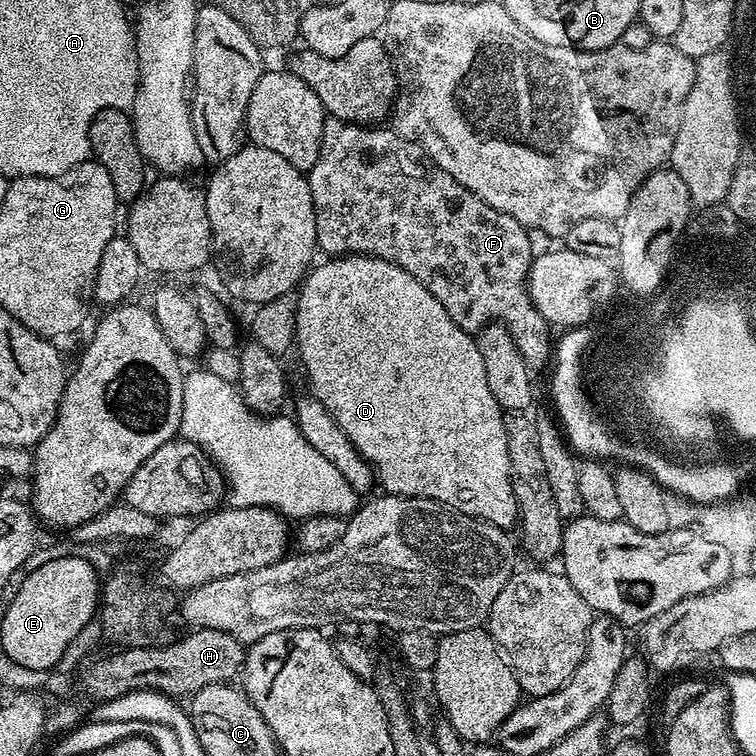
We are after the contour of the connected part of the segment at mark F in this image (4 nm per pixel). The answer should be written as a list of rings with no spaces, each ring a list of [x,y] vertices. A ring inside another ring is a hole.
[[[325,119],[324,137],[318,154],[318,162],[314,162],[314,166],[306,174],[310,194],[314,202],[317,249],[328,258],[337,256],[373,256],[406,270],[406,274],[414,274],[414,278],[418,278],[418,282],[422,282],[422,286],[426,286],[426,290],[430,290],[430,294],[434,294],[434,298],[438,298],[438,302],[442,302],[446,314],[450,314],[452,321],[462,331],[477,334],[488,324],[494,322],[502,324],[509,332],[510,338],[513,339],[514,346],[521,352],[526,368],[529,370],[535,370],[535,368],[547,369],[553,359],[554,336],[548,333],[550,325],[548,321],[542,318],[542,314],[534,306],[532,296],[528,292],[528,271],[531,270],[533,262],[527,237],[528,229],[523,228],[514,218],[510,218],[510,214],[506,214],[502,210],[494,210],[486,201],[480,199],[476,193],[466,190],[466,186],[462,186],[462,182],[458,182],[450,174],[446,174],[446,170],[442,170],[435,162],[429,160],[427,155],[415,143],[405,140],[399,131],[392,129],[391,132],[390,129],[384,127],[388,126],[365,126],[362,124],[349,124],[347,120]]]

